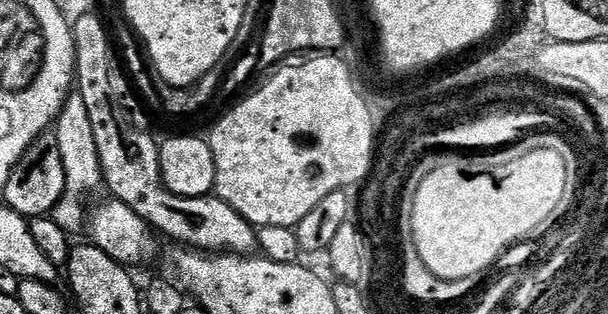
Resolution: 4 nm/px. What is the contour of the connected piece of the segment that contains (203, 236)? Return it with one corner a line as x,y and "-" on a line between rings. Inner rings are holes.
116,163
116,175
112,175
112,167
103,171
103,186
108,187
108,195
113,199
120,199
126,205
132,207
148,223
150,228
159,230
164,235
169,235
176,244
183,245
188,249
197,249
209,253
231,253
234,255
251,256
257,250
256,233
253,227
237,213
226,201
216,198
215,194
203,195
202,197
178,197
170,193
165,187
160,176
160,163
-
176,223
188,223
180,231

